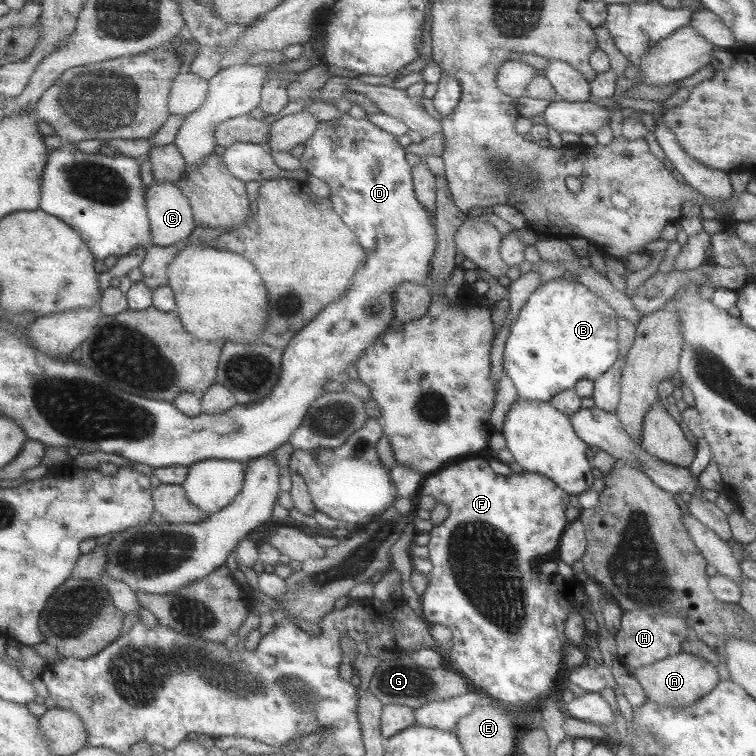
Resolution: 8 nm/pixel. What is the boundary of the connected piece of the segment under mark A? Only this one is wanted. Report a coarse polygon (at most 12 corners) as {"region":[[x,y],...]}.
{"region":[[682,651],[632,672],[647,700],[685,708],[719,682]]}

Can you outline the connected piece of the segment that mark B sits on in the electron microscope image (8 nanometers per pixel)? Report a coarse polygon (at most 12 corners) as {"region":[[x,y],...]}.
{"region":[[564,275],[509,325],[517,400],[547,402],[618,357],[617,317]]}

